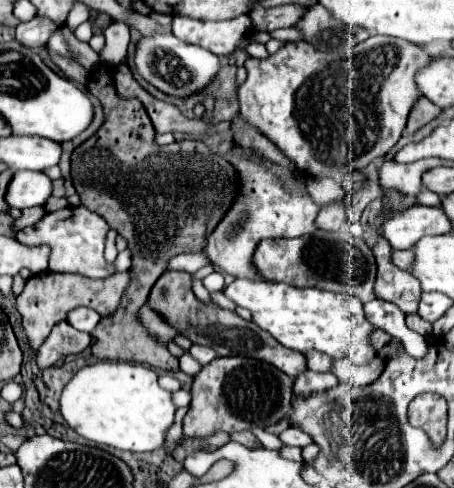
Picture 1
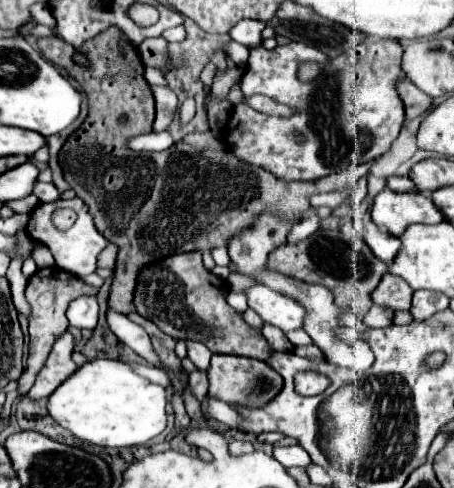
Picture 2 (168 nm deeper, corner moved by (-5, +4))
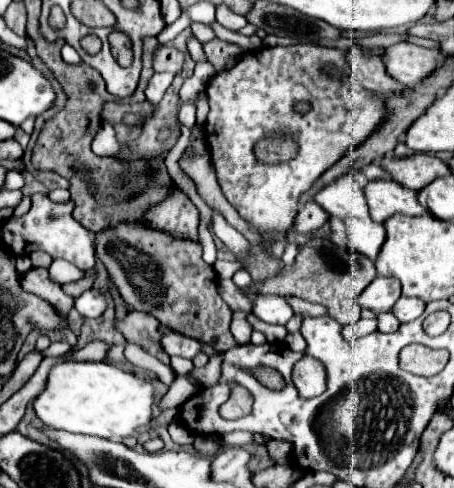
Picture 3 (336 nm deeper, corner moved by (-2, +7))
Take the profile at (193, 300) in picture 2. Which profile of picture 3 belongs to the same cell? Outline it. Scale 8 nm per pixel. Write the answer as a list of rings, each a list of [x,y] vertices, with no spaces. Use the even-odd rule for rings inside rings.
[[[122,222],[116,228],[96,232],[96,256],[106,266],[120,296],[132,310],[152,314],[160,324],[184,336],[210,344],[216,352],[236,346],[230,334],[232,310],[218,294],[218,276],[202,260],[202,248],[194,242],[174,240],[140,226],[138,222]]]

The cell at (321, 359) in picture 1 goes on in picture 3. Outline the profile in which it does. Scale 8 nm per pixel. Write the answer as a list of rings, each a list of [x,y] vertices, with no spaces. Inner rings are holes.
[[[250,314],[250,316],[246,318],[246,320],[250,322],[250,326],[252,326],[254,330],[262,332],[262,334],[266,336],[266,340],[268,340],[268,342],[282,342],[282,340],[284,340],[284,336],[288,334],[284,326],[274,326],[274,324],[266,324],[266,322],[258,320],[258,318],[254,316],[254,314]]]

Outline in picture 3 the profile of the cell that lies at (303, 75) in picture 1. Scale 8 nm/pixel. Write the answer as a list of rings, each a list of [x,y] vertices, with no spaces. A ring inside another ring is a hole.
[[[296,44],[296,46],[276,46],[276,48],[262,48],[258,52],[248,52],[230,70],[222,70],[210,80],[206,88],[210,112],[204,124],[206,140],[210,146],[210,158],[222,194],[238,210],[238,214],[252,226],[252,230],[258,230],[264,236],[270,232],[288,236],[294,216],[298,212],[298,202],[302,192],[306,192],[318,180],[318,176],[322,176],[326,168],[338,162],[352,146],[362,144],[386,116],[382,100],[364,90],[356,80],[352,80],[352,84],[348,86],[344,80],[346,76],[350,76],[346,50]],[[326,62],[332,62],[342,72],[328,74],[324,70]],[[298,102],[308,102],[310,110],[304,114],[296,112],[294,106]],[[266,136],[294,140],[298,146],[296,156],[288,162],[278,162],[278,164],[258,162],[254,146]]]

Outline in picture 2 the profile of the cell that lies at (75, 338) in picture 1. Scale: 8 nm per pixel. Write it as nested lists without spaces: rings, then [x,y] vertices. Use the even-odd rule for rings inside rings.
[[[65,331],[65,335],[61,335],[55,341],[45,365],[37,373],[37,379],[29,391],[29,397],[41,399],[51,395],[77,369],[77,365],[71,361],[73,345],[75,345],[75,337],[71,331]]]

